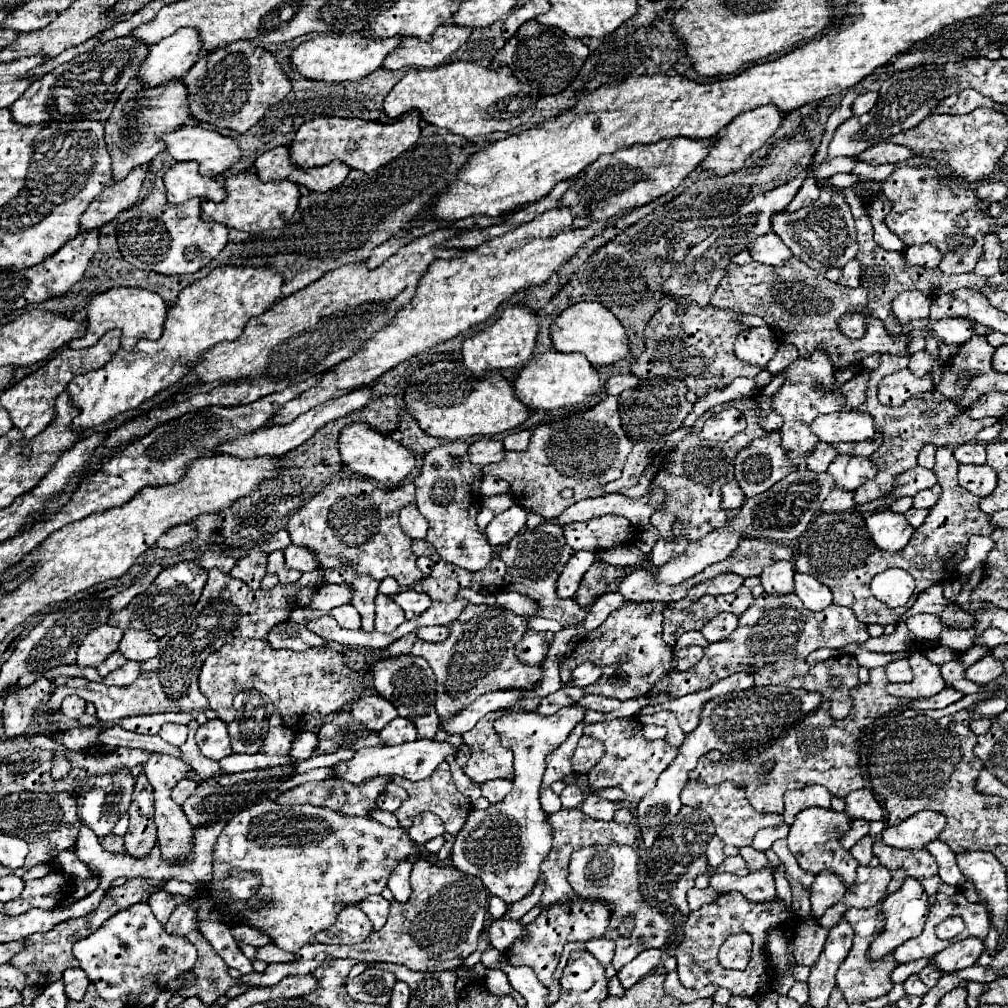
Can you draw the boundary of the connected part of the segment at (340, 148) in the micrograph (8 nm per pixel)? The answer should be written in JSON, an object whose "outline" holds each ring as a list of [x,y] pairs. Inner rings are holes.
{"outline":[[[408,113],[394,123],[376,123],[364,119],[340,119],[340,117],[320,117],[306,121],[292,139],[290,159],[300,167],[320,167],[332,161],[342,161],[352,169],[372,173],[378,167],[390,163],[400,153],[410,149],[420,137],[420,115]]]}

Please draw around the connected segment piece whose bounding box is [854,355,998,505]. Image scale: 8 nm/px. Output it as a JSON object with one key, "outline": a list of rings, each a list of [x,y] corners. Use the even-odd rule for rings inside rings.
{"outline":[[[882,355],[882,363],[878,365],[878,369],[872,371],[870,375],[870,387],[866,393],[866,401],[858,407],[860,411],[872,413],[874,425],[878,425],[882,429],[882,443],[880,447],[870,455],[870,459],[874,461],[874,465],[878,467],[878,475],[860,485],[854,491],[854,503],[868,503],[880,495],[886,495],[886,491],[890,491],[894,477],[902,471],[908,471],[912,467],[917,466],[917,457],[920,449],[928,443],[936,445],[936,447],[956,447],[962,443],[968,443],[976,437],[976,433],[984,427],[994,425],[998,419],[994,417],[984,417],[984,419],[972,419],[964,409],[958,409],[954,403],[950,403],[948,399],[942,399],[942,395],[938,395],[938,391],[930,391],[930,393],[918,393],[918,397],[910,397],[902,407],[886,407],[878,401],[876,391],[878,391],[878,383],[888,377],[890,373],[900,371],[902,367],[908,367],[908,357],[898,357],[898,355]]]}

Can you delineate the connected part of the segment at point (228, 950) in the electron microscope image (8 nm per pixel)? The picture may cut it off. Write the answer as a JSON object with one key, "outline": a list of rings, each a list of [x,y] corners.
{"outline":[[[200,921],[200,933],[210,941],[210,945],[216,949],[216,953],[226,961],[228,967],[238,969],[240,973],[252,973],[252,963],[246,959],[246,955],[240,951],[238,943],[234,941],[230,927],[222,923],[202,923]]]}

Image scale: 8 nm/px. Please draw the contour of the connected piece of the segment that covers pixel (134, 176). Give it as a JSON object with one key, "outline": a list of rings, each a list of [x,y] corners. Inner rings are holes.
{"outline":[[[148,165],[136,167],[126,179],[110,183],[86,209],[82,215],[82,229],[98,229],[112,221],[118,213],[126,211],[138,201],[140,187],[148,175]]]}

